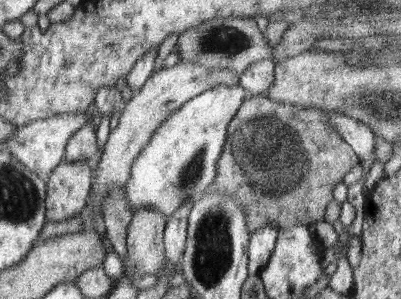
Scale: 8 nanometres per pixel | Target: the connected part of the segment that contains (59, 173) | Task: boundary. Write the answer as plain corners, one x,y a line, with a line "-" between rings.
87,161
62,162
45,181
46,222
78,215
91,194
91,170

